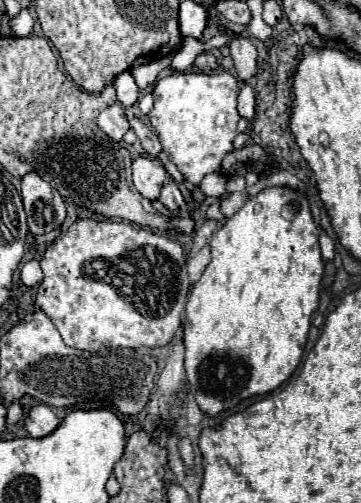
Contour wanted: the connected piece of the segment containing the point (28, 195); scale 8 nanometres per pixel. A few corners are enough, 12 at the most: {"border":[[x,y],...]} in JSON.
{"border":[[37,173],[21,179],[33,235],[63,225],[65,201]]}

